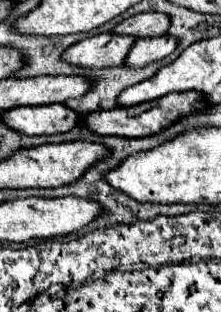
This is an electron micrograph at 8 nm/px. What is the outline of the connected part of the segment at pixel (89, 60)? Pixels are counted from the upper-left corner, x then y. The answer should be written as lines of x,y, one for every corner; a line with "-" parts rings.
100,33
94,37
88,37
84,41
74,43
66,53
64,61
84,67
112,67
122,65
126,61
128,51
132,49
136,37
132,35
118,35
118,33

